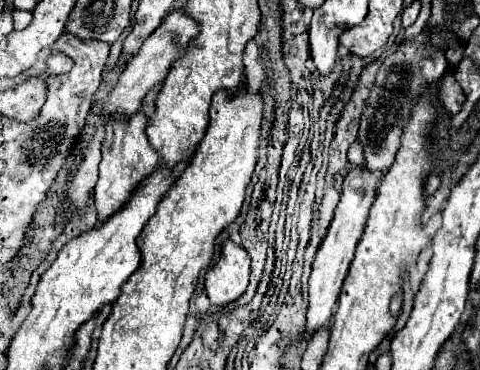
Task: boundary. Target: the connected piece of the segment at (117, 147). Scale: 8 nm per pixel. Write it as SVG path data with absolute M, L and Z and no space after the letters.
M134 113L126 123L112 121L106 127L106 141L102 147L102 163L100 163L100 179L94 187L94 207L98 211L98 221L106 221L108 215L118 213L122 209L130 195L138 189L138 183L152 175L152 171L158 165L158 155L150 147L146 139L146 123L148 117L142 113Z

